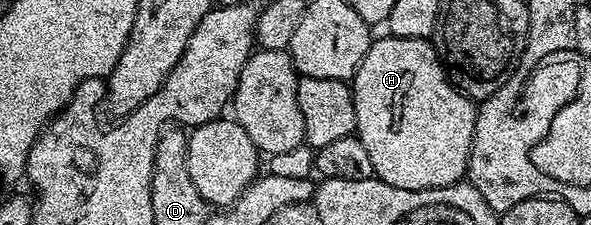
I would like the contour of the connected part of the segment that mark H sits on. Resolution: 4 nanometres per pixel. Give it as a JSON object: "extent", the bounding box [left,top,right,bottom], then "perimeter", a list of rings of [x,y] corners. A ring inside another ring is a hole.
{"extent":[353,36,476,191],"perimeter":[[[376,36],[353,78],[355,133],[365,143],[369,160],[379,180],[405,191],[460,184],[467,177],[467,160],[475,130],[476,106],[466,93],[460,93],[439,59],[439,51],[427,39]]]}

